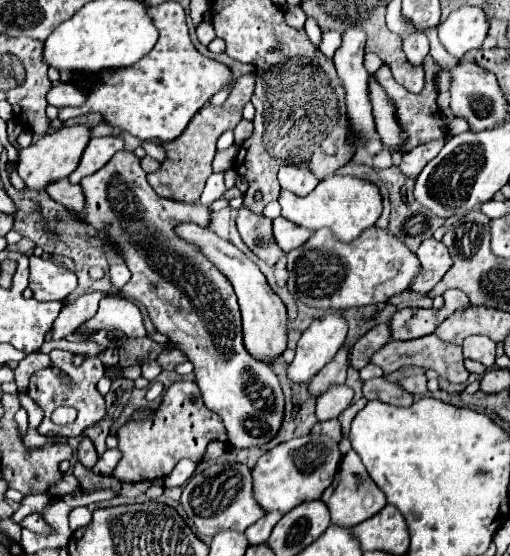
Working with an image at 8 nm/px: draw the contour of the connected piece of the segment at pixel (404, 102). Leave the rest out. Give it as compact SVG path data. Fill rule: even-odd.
M428 58L428 66L426 66L426 68L428 68L428 82L426 82L424 90L422 90L418 96L414 96L413 93L408 92L406 88L394 80L394 76L392 76L387 64L384 63L378 69L378 72L376 72L376 82L386 90L390 102L392 102L394 108L396 108L396 116L398 116L400 128L402 128L402 132L406 134L404 152L406 152L406 150L412 150L412 148L416 148L416 146L420 146L420 144L426 144L426 142L430 142L430 140L440 140L442 136L446 136L446 122L442 122L442 114L440 114L440 110L438 110L438 106L436 106L436 96L438 96L438 94L436 94L436 88L434 88L434 78L436 78L436 74L440 72L440 68L438 68L438 64L436 64L432 58Z

